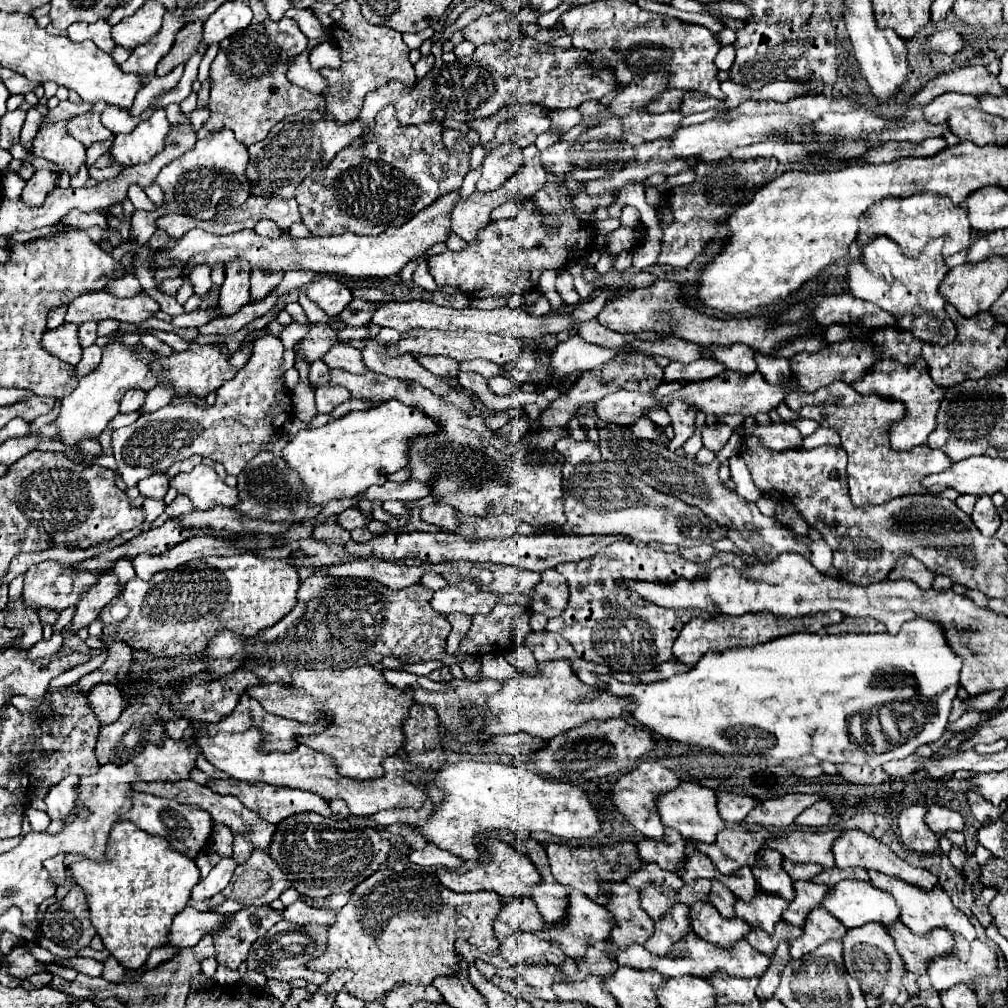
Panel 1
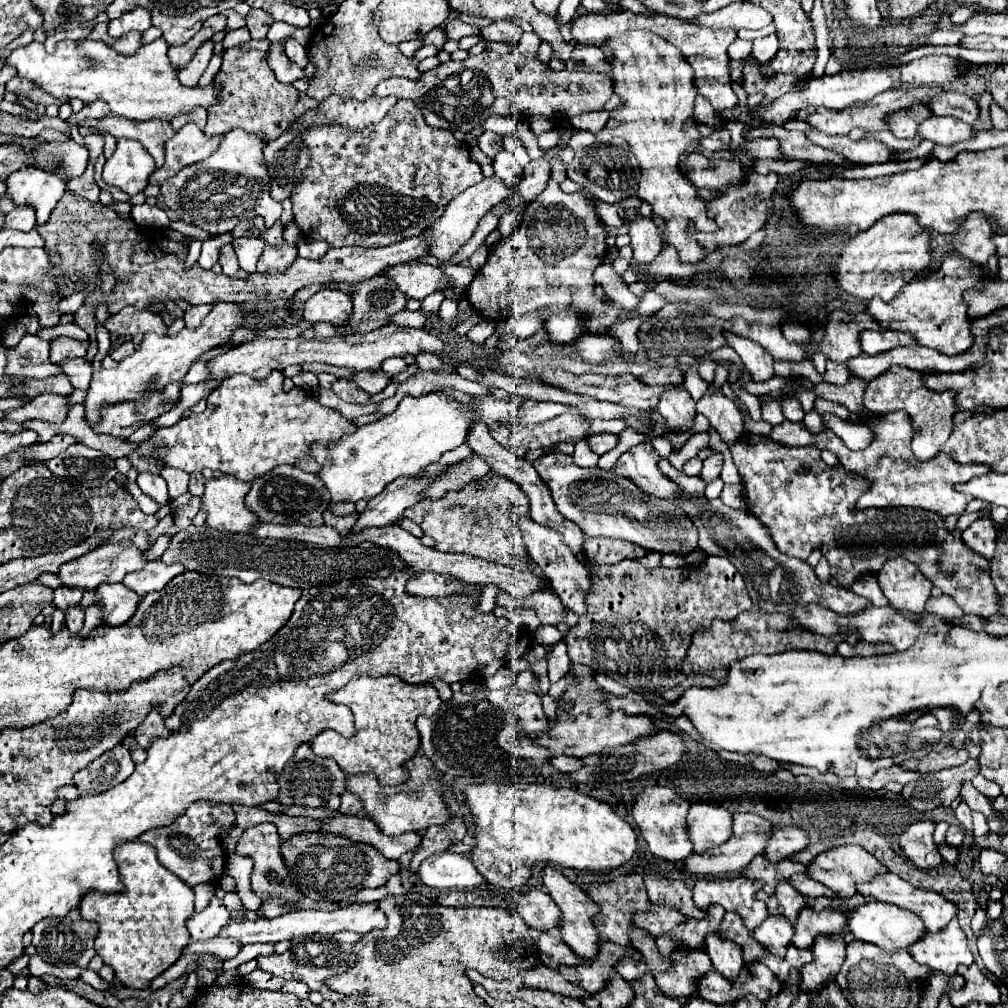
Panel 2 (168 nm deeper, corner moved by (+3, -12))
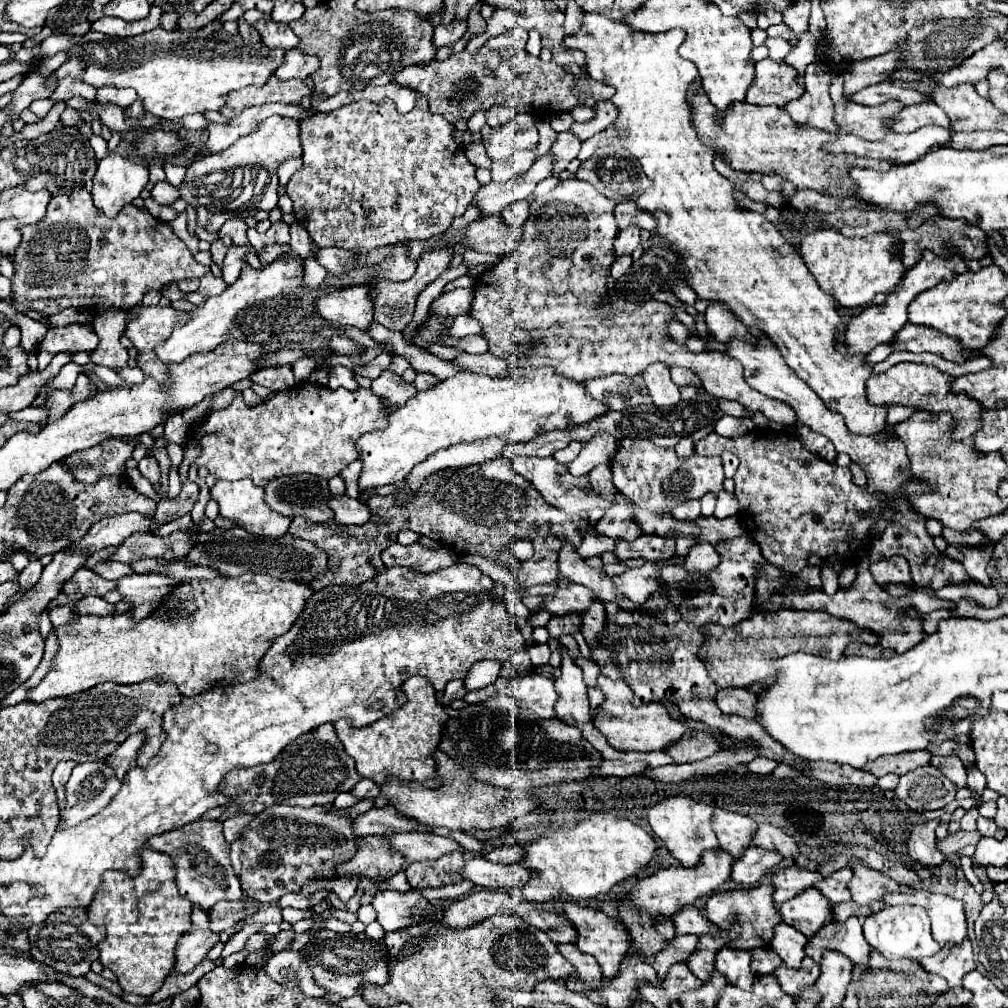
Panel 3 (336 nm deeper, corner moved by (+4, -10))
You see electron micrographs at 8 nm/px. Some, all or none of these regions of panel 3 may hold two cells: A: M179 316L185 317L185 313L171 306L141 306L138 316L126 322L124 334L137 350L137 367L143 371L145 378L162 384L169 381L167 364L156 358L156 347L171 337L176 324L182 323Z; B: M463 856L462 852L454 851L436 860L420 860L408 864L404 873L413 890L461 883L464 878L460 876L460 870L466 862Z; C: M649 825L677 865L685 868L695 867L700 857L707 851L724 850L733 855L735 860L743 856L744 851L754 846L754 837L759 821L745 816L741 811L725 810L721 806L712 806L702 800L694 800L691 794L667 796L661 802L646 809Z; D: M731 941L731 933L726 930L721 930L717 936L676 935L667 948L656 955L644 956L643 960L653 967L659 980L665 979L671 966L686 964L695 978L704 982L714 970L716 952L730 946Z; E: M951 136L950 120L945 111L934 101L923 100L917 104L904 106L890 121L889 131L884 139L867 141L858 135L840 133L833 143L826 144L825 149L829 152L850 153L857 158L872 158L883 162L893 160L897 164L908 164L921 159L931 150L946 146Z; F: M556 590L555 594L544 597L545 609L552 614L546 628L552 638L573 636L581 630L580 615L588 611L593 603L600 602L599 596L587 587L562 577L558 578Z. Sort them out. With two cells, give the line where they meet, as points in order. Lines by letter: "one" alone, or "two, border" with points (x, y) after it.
A: one
B: one
C: two, border (715, 807), (713, 809), (711, 825), (722, 849)
D: two, border (698, 937), (695, 950), (686, 959), (686, 963)
E: two, border (949, 128), (929, 124), (920, 126), (913, 132), (908, 133), (888, 131)
F: two, border (552, 615), (555, 613), (561, 615), (575, 613), (579, 616)

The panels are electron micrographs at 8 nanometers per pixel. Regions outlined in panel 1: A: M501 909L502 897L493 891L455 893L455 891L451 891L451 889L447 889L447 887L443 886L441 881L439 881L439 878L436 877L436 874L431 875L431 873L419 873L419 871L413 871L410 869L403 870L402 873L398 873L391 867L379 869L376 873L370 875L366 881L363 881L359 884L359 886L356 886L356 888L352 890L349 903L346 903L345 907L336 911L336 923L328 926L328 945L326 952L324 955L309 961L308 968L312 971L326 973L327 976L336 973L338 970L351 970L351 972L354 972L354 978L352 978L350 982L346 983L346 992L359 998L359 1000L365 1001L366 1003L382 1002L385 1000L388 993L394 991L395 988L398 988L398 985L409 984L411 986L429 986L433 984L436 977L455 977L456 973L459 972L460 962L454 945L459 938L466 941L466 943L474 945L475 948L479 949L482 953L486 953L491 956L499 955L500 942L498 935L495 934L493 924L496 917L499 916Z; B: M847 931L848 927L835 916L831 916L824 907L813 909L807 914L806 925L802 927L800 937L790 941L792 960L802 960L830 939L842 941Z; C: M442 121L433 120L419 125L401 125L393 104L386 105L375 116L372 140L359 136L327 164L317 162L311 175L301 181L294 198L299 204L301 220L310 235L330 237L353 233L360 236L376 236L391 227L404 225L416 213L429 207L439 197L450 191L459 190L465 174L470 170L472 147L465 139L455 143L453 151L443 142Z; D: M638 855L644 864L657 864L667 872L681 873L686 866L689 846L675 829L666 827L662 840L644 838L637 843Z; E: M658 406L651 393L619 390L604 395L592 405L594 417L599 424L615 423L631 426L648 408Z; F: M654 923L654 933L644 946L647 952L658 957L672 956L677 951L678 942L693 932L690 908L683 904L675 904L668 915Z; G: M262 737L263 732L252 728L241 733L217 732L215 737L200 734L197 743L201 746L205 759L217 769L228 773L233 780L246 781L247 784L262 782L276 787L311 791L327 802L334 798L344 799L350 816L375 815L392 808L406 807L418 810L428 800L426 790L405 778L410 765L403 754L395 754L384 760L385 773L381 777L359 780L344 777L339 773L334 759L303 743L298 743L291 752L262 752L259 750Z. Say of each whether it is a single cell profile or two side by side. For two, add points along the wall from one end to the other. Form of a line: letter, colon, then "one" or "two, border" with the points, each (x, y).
A: one
B: one
C: one
D: one
E: one
F: one
G: one

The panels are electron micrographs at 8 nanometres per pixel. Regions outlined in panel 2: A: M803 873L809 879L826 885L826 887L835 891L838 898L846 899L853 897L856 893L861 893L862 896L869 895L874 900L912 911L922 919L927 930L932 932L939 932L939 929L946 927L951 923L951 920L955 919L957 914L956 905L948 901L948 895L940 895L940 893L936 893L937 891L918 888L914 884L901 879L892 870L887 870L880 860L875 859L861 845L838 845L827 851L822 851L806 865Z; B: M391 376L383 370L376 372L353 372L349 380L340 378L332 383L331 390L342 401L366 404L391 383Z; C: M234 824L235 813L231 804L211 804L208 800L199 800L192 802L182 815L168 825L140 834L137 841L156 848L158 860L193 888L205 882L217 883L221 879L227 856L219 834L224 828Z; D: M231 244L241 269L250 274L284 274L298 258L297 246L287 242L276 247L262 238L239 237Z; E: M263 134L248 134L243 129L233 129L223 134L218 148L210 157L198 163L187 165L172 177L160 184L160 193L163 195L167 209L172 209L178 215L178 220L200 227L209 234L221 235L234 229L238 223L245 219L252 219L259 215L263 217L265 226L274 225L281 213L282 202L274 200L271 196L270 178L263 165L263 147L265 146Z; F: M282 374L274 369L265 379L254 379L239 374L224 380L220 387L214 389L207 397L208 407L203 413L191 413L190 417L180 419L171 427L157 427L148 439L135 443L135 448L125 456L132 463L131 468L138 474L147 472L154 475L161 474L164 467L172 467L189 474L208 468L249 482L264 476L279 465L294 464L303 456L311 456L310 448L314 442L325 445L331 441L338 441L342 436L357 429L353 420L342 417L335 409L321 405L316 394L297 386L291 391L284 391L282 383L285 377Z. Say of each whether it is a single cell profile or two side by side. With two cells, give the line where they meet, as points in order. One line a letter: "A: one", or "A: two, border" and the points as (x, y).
A: two, border (886, 870), (878, 872), (870, 880), (860, 882), (856, 886), (857, 892)
B: two, border (349, 380), (352, 380), (372, 395)
C: one
D: two, border (267, 244), (257, 260), (255, 272)
E: one
F: one

